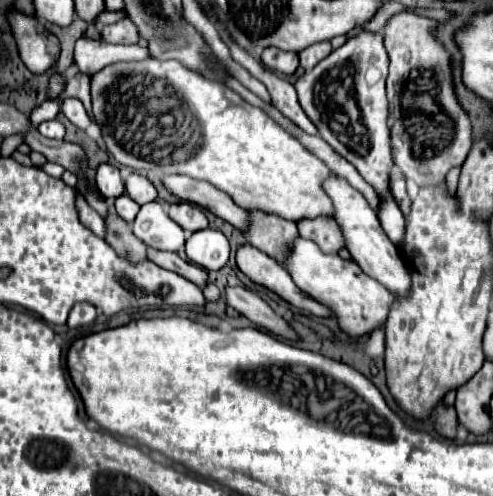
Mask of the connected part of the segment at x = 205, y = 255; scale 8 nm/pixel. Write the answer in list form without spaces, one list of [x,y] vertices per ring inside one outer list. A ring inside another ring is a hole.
[[[202,229],[186,239],[188,259],[204,269],[222,269],[230,257],[230,245],[222,231]]]

